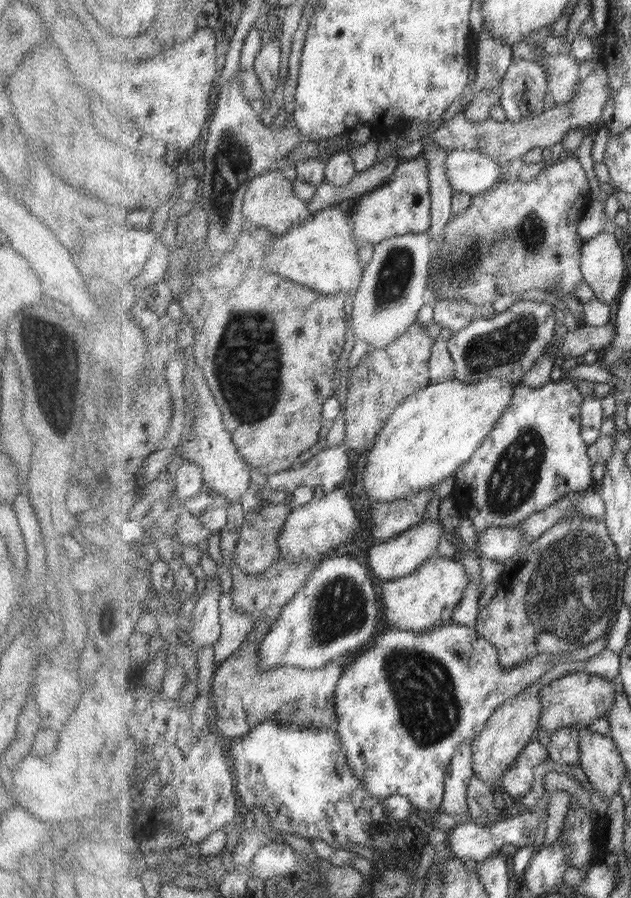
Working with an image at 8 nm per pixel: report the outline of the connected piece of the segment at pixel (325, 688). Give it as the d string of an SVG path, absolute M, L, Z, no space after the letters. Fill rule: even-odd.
M266 627L253 630L249 638L226 661L216 667L212 676L212 697L214 703L215 720L210 724L225 739L234 741L250 733L251 729L263 724L266 720L273 719L284 725L297 725L298 727L336 728L338 721L335 714L335 689L339 686L339 680L343 676L347 666L339 664L337 659L330 662L325 668L317 670L301 670L295 667L273 668L262 670L260 668L259 645L267 634Z

